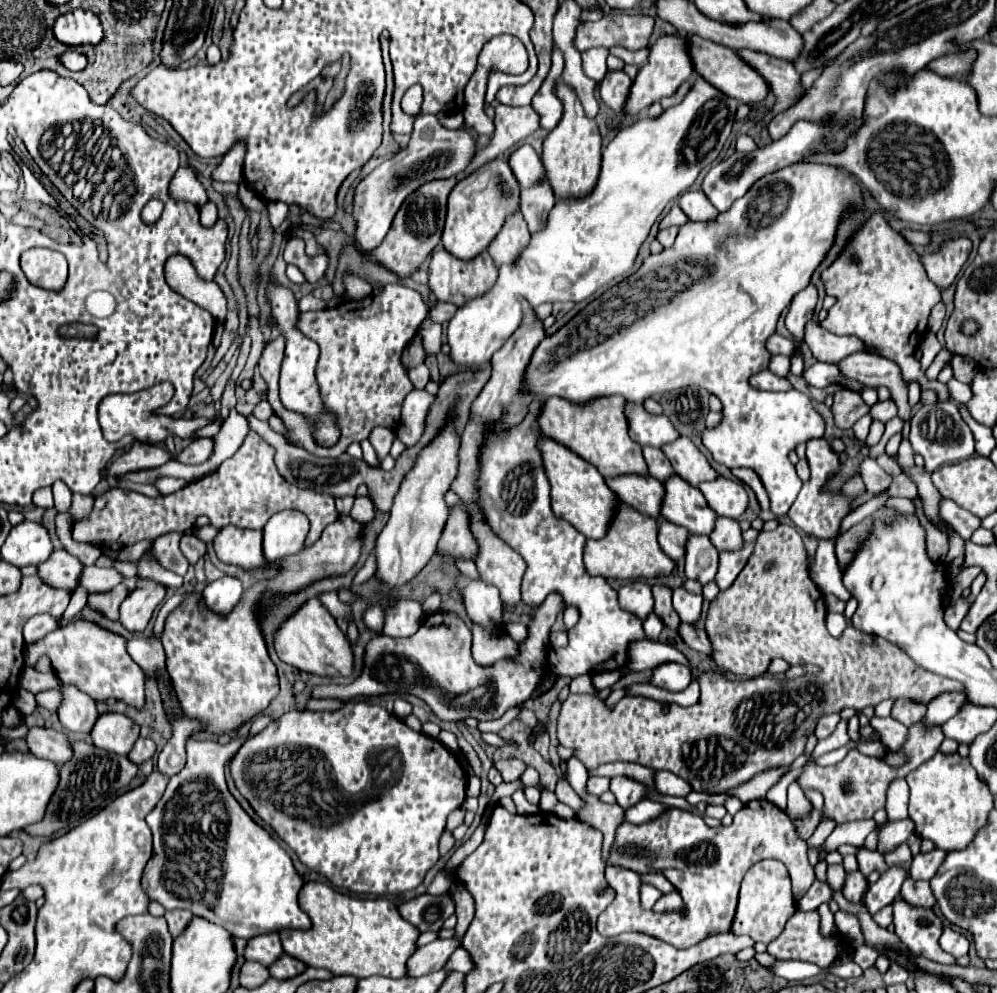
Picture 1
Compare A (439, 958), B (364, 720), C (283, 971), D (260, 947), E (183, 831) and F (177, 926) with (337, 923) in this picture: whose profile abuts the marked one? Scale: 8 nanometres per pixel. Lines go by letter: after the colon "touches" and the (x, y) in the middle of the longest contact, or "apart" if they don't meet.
A: touches (407, 960)
B: touches (355, 893)
C: touches (296, 958)
D: touches (281, 942)
E: touches (302, 910)
F: apart

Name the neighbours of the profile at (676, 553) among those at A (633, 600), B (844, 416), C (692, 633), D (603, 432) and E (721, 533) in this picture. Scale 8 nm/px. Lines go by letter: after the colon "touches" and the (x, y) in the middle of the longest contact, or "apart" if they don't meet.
A: apart
B: apart
C: apart
D: apart
E: apart

